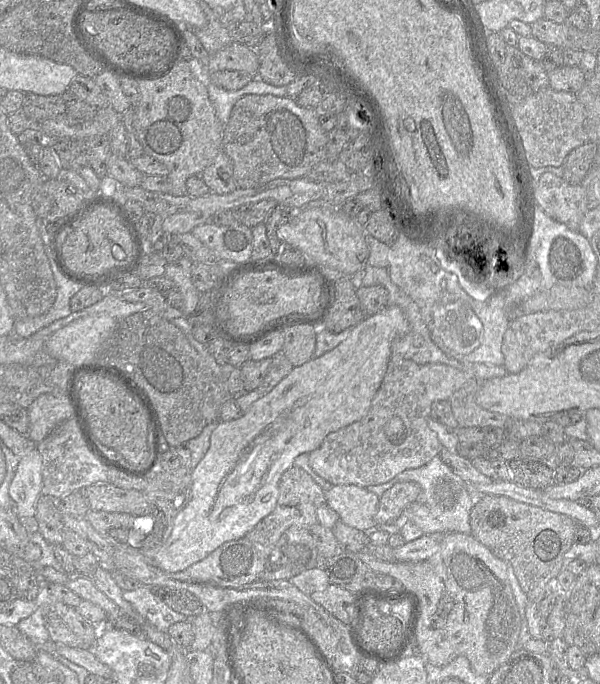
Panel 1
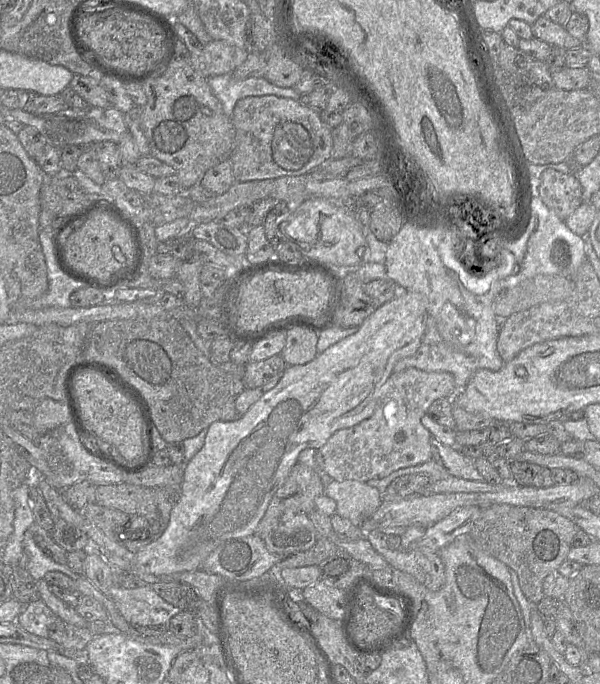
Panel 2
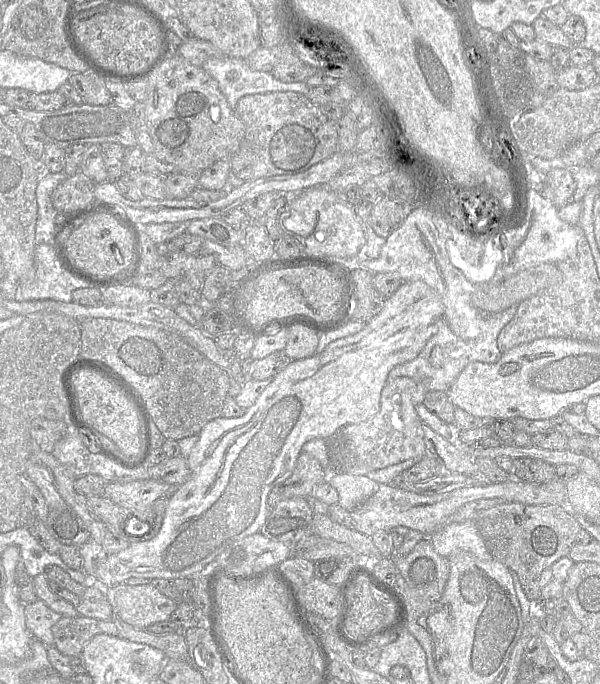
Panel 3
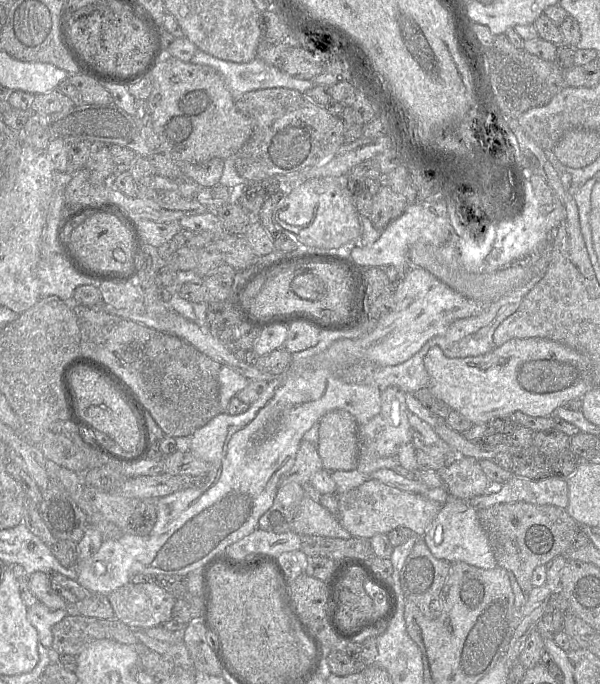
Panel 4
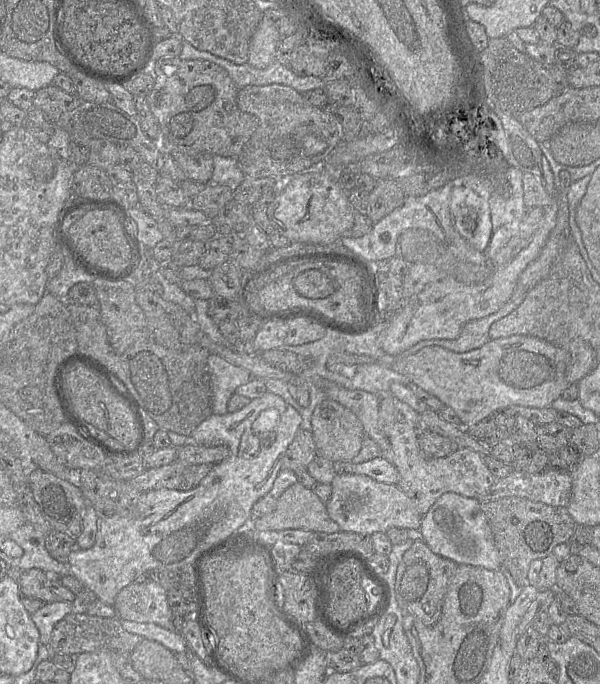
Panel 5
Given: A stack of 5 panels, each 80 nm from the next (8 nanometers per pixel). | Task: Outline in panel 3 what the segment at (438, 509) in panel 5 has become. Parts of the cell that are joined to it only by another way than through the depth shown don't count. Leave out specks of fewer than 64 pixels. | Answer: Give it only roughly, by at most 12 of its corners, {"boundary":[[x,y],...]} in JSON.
{"boundary":[[473,520],[445,522],[430,540],[446,558],[492,558]]}

